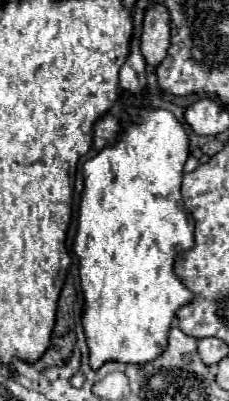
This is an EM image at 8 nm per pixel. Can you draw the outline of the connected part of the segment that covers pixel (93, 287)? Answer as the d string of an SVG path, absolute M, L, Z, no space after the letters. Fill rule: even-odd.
M131 108L131 114L137 122L125 126L119 142L103 148L83 166L85 190L79 204L79 228L73 252L79 256L79 278L85 298L81 324L93 370L99 370L105 362L143 366L159 358L167 348L177 310L193 300L193 292L175 274L179 252L193 248L193 220L181 200L183 164L189 156L189 140L183 126L167 110Z

